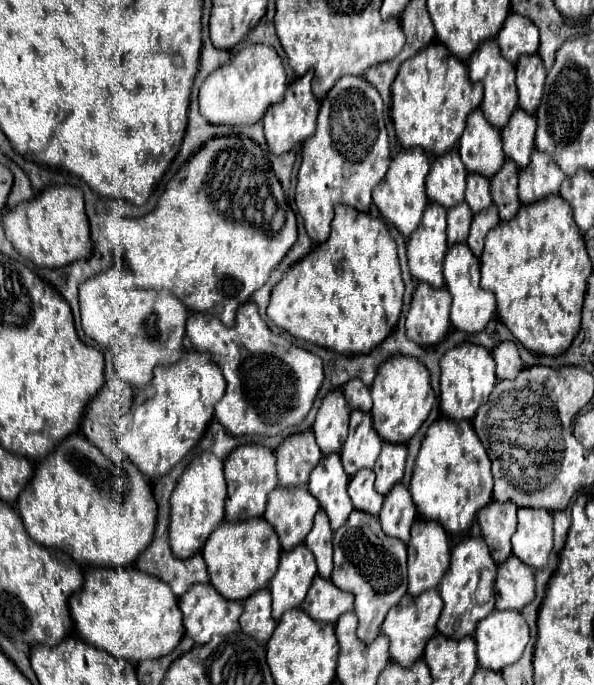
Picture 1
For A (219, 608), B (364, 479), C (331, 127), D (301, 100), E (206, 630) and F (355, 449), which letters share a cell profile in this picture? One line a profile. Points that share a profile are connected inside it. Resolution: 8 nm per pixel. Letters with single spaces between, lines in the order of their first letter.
A E
B
C
D
F

